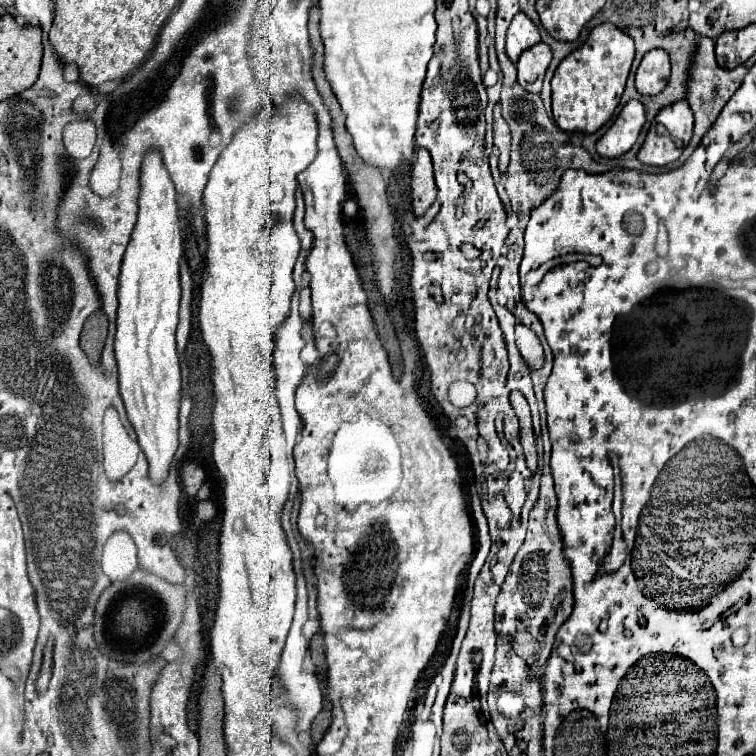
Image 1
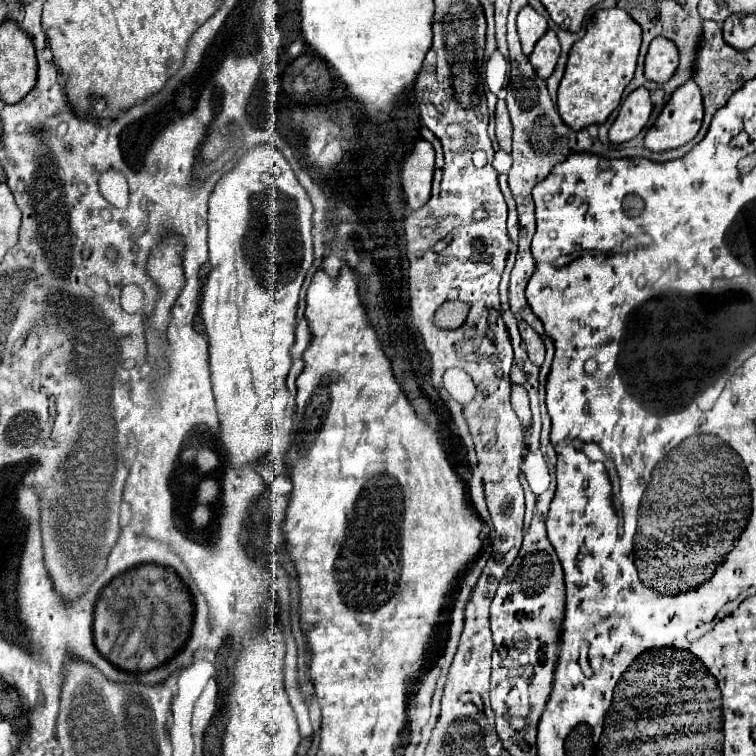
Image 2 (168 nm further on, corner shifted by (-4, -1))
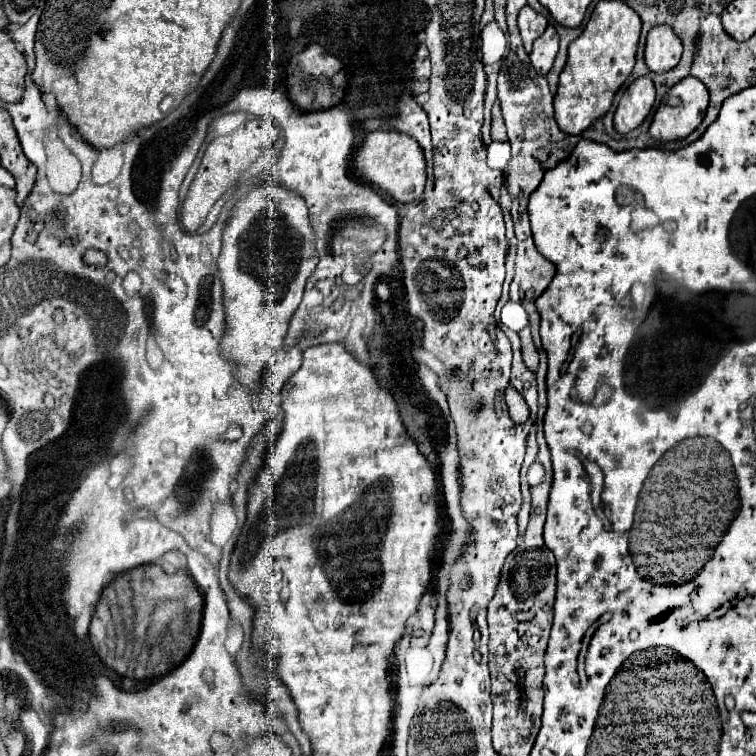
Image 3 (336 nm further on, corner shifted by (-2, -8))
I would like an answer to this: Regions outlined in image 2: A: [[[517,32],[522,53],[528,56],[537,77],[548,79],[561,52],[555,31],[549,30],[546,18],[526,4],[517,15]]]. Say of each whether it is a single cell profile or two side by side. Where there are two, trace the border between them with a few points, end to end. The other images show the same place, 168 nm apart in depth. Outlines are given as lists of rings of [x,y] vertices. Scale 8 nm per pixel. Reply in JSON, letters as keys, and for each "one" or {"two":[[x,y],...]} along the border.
{"A":{"two":[[548,29],[537,40],[528,56]]}}

